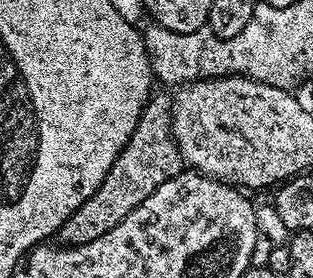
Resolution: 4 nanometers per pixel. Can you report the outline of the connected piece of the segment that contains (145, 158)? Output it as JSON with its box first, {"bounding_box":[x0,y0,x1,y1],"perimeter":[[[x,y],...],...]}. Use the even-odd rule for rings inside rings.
{"bounding_box":[57,93,183,247],"perimeter":[[[158,93],[151,94],[146,108],[140,113],[140,121],[136,121],[136,129],[132,129],[132,137],[128,137],[128,145],[124,145],[120,157],[116,157],[104,181],[100,181],[100,189],[96,189],[96,193],[92,193],[92,197],[88,197],[88,201],[84,201],[84,205],[80,205],[80,209],[76,209],[59,229],[57,242],[63,247],[79,247],[88,245],[88,241],[96,241],[96,237],[104,237],[104,233],[116,229],[132,209],[148,201],[164,181],[183,170],[182,155],[173,138],[168,137],[167,96],[165,99]]]}

